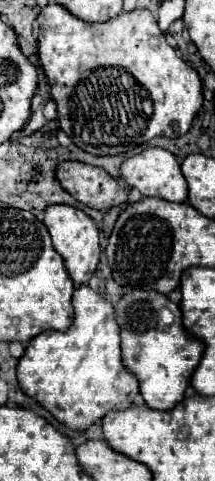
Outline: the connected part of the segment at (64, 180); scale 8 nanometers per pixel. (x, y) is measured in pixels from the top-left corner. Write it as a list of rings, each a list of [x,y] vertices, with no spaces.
[[[61,162],[55,170],[59,184],[81,204],[95,210],[109,210],[125,204],[129,188],[123,182],[111,178],[103,168],[83,162]]]

